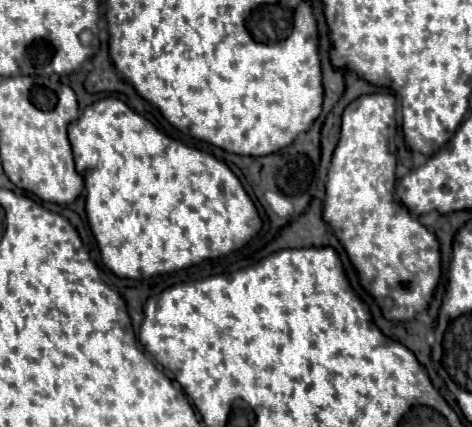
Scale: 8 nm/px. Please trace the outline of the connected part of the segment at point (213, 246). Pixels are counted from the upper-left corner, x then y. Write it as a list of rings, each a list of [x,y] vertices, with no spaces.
[[[104,98],[90,104],[76,122],[68,124],[68,138],[76,170],[86,184],[90,230],[98,242],[102,262],[120,278],[146,280],[226,256],[246,246],[262,228],[256,206],[224,162],[158,132],[118,98]]]

